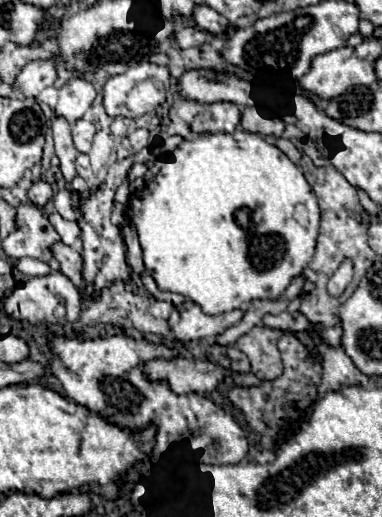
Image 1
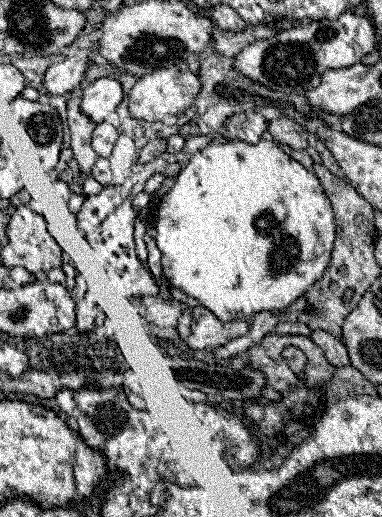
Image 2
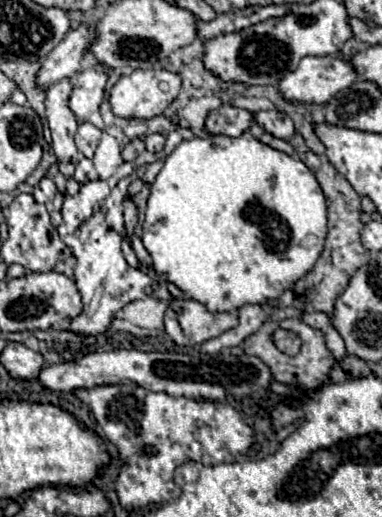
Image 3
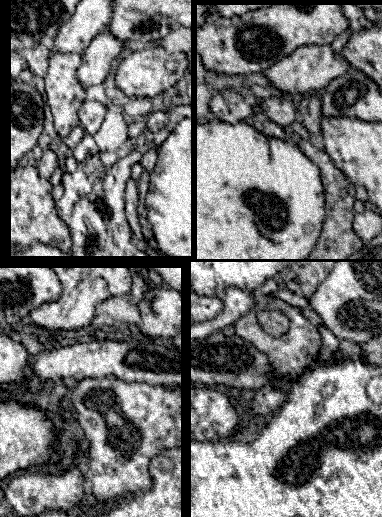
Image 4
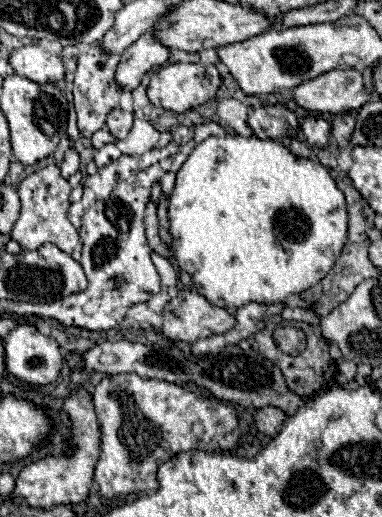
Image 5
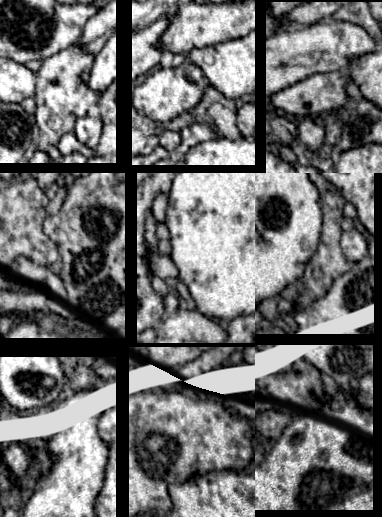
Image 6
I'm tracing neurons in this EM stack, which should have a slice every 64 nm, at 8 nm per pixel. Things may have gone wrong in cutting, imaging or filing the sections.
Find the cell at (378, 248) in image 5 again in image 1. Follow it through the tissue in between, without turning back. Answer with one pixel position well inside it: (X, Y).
(380, 239)

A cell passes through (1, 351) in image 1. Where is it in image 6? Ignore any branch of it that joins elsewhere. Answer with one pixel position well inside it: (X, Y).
(27, 380)

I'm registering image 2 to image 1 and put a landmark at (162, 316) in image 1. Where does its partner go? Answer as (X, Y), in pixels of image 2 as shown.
(176, 321)

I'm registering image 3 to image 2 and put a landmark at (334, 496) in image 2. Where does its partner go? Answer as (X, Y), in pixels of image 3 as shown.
(330, 484)

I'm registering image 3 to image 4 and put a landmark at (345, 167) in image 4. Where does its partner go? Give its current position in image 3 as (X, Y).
(350, 179)

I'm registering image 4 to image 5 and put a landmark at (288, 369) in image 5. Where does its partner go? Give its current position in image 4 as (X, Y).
(277, 349)

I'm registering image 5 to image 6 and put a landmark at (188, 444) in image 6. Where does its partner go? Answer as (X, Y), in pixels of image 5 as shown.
(174, 425)

